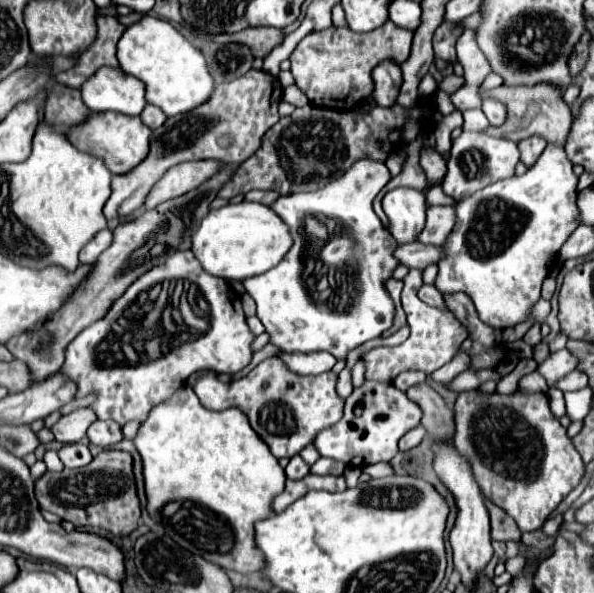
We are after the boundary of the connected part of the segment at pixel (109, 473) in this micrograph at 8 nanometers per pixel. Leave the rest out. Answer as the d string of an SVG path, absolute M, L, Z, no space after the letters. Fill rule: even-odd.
M103 449L95 459L79 469L63 469L61 473L47 471L35 481L35 497L39 507L71 521L77 529L99 527L117 537L127 537L137 529L141 509L133 481L133 459L125 451Z

